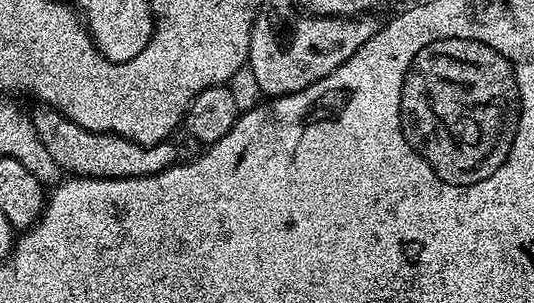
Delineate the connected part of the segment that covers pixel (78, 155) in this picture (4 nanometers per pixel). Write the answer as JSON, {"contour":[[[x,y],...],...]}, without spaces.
{"contour":[[[41,105],[36,109],[40,110],[30,114],[34,132],[38,132],[42,145],[50,151],[54,164],[58,164],[65,175],[78,178],[141,178],[177,165],[176,149],[170,140],[143,146],[117,134],[90,132],[50,106]]]}

